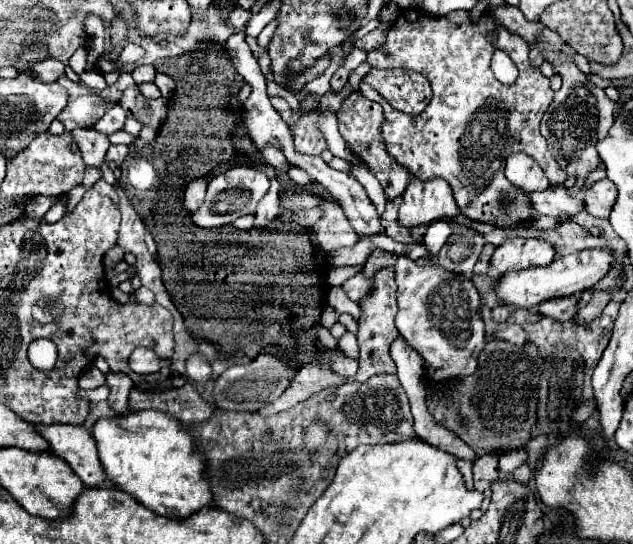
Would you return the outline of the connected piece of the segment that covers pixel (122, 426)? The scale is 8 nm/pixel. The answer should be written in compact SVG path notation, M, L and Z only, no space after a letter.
M137 411L129 415L115 415L115 417L101 417L91 427L99 461L105 471L105 477L119 487L121 491L129 493L147 509L167 515L171 519L185 519L193 511L199 511L211 505L211 491L209 481L203 477L205 465L199 453L193 451L193 437L189 435L187 427L183 427L177 419L161 411Z

